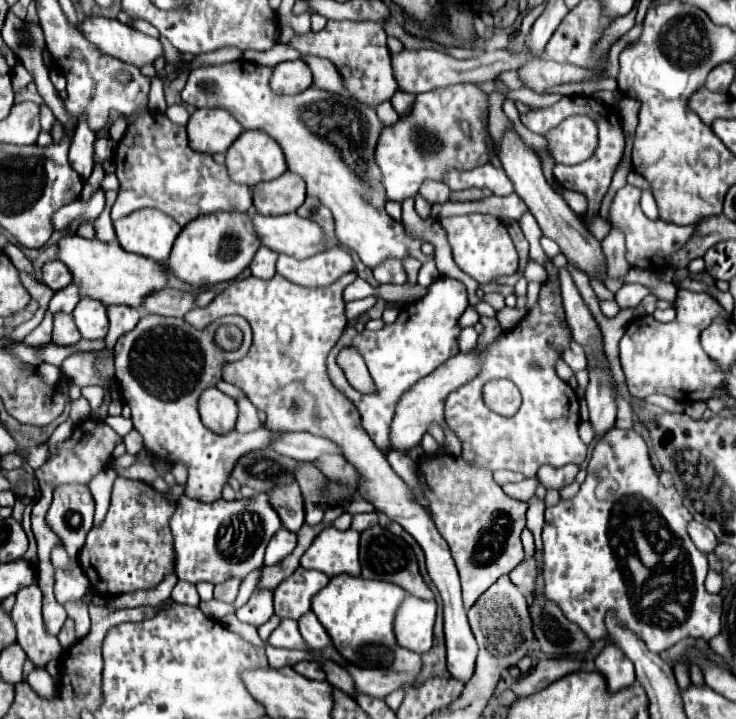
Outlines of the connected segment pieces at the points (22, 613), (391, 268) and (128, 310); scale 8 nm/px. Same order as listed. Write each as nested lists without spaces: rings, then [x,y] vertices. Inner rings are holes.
[[[36,584],[16,592],[16,604],[10,618],[16,624],[18,644],[34,662],[34,666],[46,666],[50,660],[60,658],[62,646],[58,638],[50,638],[42,622],[42,592]]]
[[[382,262],[382,266],[374,268],[374,278],[382,284],[404,284],[406,272],[402,262]]]
[[[110,306],[108,308],[108,320],[110,320],[110,330],[104,338],[106,342],[106,348],[108,352],[114,350],[118,338],[130,330],[136,328],[138,320],[140,320],[140,310],[138,308],[132,308],[132,306]]]

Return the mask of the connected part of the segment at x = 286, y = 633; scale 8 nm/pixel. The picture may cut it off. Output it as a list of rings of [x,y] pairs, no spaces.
[[[282,618],[282,620],[280,620],[280,626],[270,634],[268,644],[270,644],[270,646],[276,646],[276,648],[310,650],[310,648],[302,642],[302,636],[300,636],[300,630],[298,630],[298,622],[296,622],[296,620],[290,620],[290,618]]]

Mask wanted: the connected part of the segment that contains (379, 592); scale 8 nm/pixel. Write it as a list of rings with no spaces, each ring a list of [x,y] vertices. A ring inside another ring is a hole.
[[[338,574],[330,578],[330,584],[322,590],[322,594],[314,596],[312,612],[328,630],[334,648],[346,662],[364,668],[388,668],[394,662],[394,650],[398,648],[394,636],[394,616],[404,596],[406,592],[400,586],[386,584],[382,580]]]

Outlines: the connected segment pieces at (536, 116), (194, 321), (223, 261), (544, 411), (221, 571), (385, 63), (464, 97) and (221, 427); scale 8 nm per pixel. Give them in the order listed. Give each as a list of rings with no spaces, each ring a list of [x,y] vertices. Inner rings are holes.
[[[566,96],[560,102],[556,102],[554,106],[534,108],[534,110],[530,110],[526,114],[520,114],[520,120],[534,134],[544,134],[544,130],[556,128],[562,120],[566,120],[568,116],[574,116],[574,114],[586,114],[596,122],[596,126],[598,126],[598,146],[596,146],[594,154],[588,160],[580,162],[580,164],[574,164],[574,166],[556,164],[554,166],[554,176],[564,188],[586,194],[588,212],[584,214],[584,222],[588,222],[598,212],[600,202],[602,202],[604,194],[608,192],[615,169],[624,153],[624,130],[622,130],[620,118],[618,118],[618,110],[614,106],[610,106],[610,104],[602,104],[602,102],[594,100],[590,96]]]
[[[344,274],[340,276],[334,284],[330,286],[320,286],[320,288],[308,288],[308,286],[298,286],[292,284],[290,280],[282,278],[282,276],[274,276],[270,280],[258,280],[254,276],[242,278],[242,280],[234,280],[222,294],[218,294],[206,308],[194,308],[190,310],[184,320],[188,324],[192,324],[194,328],[202,330],[206,328],[212,320],[218,320],[226,314],[238,314],[244,316],[250,326],[252,326],[252,348],[250,352],[236,360],[236,362],[226,362],[222,368],[222,380],[238,386],[248,398],[250,402],[258,408],[266,412],[266,428],[272,432],[310,432],[314,436],[324,436],[328,440],[332,440],[342,456],[358,470],[360,476],[360,484],[358,484],[358,492],[364,500],[368,500],[370,504],[374,504],[374,508],[378,512],[384,512],[390,520],[398,522],[424,550],[426,554],[426,568],[428,574],[432,578],[432,582],[436,584],[442,602],[444,602],[444,634],[446,634],[446,646],[448,646],[448,670],[454,678],[468,682],[474,674],[474,662],[476,662],[476,654],[478,654],[478,644],[474,640],[474,634],[470,630],[468,618],[466,618],[466,610],[462,606],[462,592],[460,592],[460,580],[458,580],[458,570],[456,564],[448,552],[448,544],[446,540],[440,536],[440,532],[436,530],[432,518],[428,516],[426,508],[418,502],[416,494],[412,492],[412,488],[392,470],[392,466],[386,460],[386,454],[370,440],[370,436],[366,434],[366,430],[360,424],[360,414],[358,408],[354,406],[354,402],[350,402],[332,382],[326,370],[326,356],[332,350],[332,346],[338,342],[338,338],[342,336],[344,328],[346,328],[346,310],[344,310],[344,298],[342,292],[344,288],[354,282],[354,278],[358,278],[356,274]]]
[[[244,212],[208,214],[206,218],[196,218],[190,226],[182,228],[172,254],[166,260],[166,270],[190,286],[200,288],[220,284],[234,280],[244,268],[248,268],[258,248],[258,238],[254,238],[254,228]]]
[[[548,278],[540,290],[538,306],[532,308],[514,330],[502,332],[484,352],[478,376],[446,398],[446,422],[460,438],[462,456],[468,462],[486,466],[492,472],[500,468],[522,472],[528,478],[534,478],[542,464],[564,466],[584,462],[586,444],[578,438],[578,396],[568,382],[560,380],[554,372],[554,362],[566,348],[568,338],[570,328],[564,320],[560,292]],[[494,378],[512,380],[522,394],[520,412],[512,418],[488,410],[482,400],[482,386]]]
[[[264,494],[232,502],[216,500],[210,504],[180,496],[176,512],[170,518],[170,528],[174,536],[178,580],[190,584],[222,584],[230,578],[244,580],[252,570],[262,568],[264,550],[282,524]]]
[[[328,20],[326,28],[320,32],[310,32],[300,36],[300,42],[292,42],[292,48],[300,50],[302,54],[314,54],[328,58],[338,72],[342,74],[346,88],[354,94],[354,98],[360,98],[362,102],[370,106],[378,106],[394,96],[398,90],[398,82],[392,74],[390,66],[390,50],[386,46],[386,32],[382,24],[372,22],[372,20],[362,20],[362,22],[336,22]]]
[[[456,84],[418,94],[410,116],[400,118],[392,128],[384,128],[376,144],[376,164],[382,170],[382,186],[388,200],[402,202],[418,192],[424,180],[442,180],[448,168],[472,170],[488,162],[486,150],[488,94],[474,84]],[[458,118],[470,122],[470,138],[458,130]]]
[[[206,388],[200,394],[198,410],[200,410],[200,418],[204,426],[210,428],[212,432],[224,434],[234,430],[236,416],[238,416],[236,402],[234,398],[222,394],[218,388]]]

